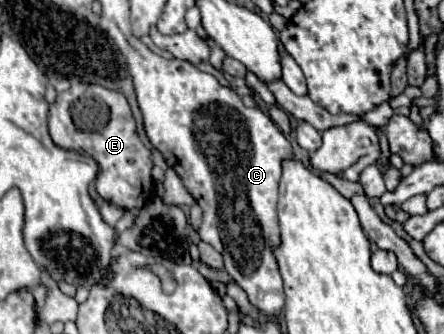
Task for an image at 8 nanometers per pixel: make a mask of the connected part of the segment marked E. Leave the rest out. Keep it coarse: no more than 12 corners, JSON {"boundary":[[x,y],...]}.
{"boundary":[[58,93],[52,141],[100,165],[96,191],[122,209],[154,195],[150,151],[126,97]]}

